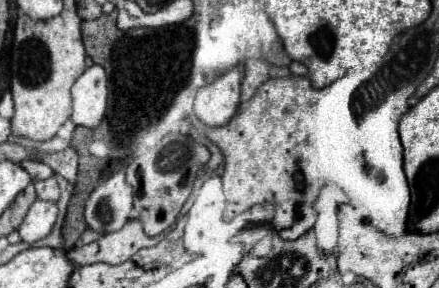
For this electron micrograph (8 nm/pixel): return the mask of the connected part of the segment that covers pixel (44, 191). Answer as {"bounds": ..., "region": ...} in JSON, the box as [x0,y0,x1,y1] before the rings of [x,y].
{"bounds":[35,179,59,201],"region":[[[45,179],[45,181],[35,181],[35,189],[37,189],[37,197],[45,199],[45,201],[57,201],[59,199],[59,185],[57,179]]]}

